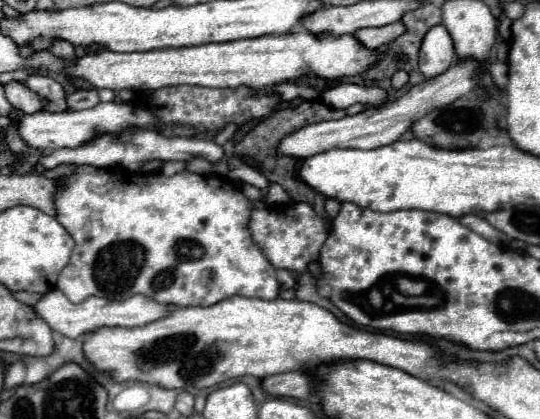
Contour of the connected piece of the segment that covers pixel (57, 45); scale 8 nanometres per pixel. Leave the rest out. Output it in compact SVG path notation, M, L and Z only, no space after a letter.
M54 39L52 45L50 45L50 51L54 51L54 55L64 57L64 59L74 59L76 57L74 47L68 41L64 41L64 39Z

